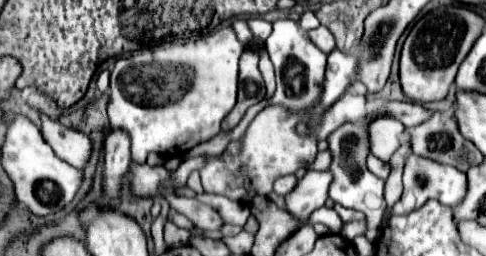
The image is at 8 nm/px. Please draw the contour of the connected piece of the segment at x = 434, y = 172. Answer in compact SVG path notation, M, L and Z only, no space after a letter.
M410 153L408 163L404 165L404 193L402 193L400 201L384 215L382 221L390 219L392 215L402 215L402 213L410 213L414 209L420 209L428 199L436 199L442 205L458 205L466 197L466 189L468 189L466 187L466 173L458 171L456 167L432 163L430 159L418 159L418 155L414 157Z

